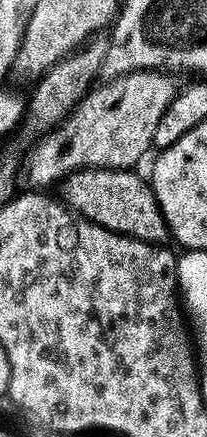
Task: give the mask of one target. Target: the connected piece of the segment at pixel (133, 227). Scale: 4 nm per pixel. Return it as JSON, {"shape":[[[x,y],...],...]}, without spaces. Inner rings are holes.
{"shape":[[[82,168],[61,181],[61,188],[60,199],[67,209],[83,220],[91,220],[96,226],[149,244],[162,244],[170,236],[170,227],[160,210],[160,202],[156,202],[153,187],[138,170]]]}

